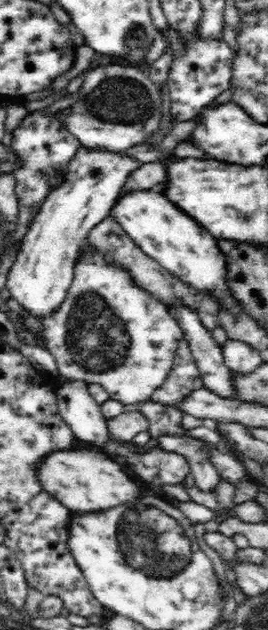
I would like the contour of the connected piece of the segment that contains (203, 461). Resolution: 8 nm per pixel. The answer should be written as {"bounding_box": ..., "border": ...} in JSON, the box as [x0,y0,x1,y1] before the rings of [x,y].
{"bounding_box":[158,432,219,491],"border":[[[182,432],[182,434],[165,435],[158,438],[161,449],[168,452],[174,452],[176,455],[182,456],[186,459],[188,467],[190,467],[190,473],[195,478],[195,484],[204,491],[213,490],[216,479],[219,478],[218,468],[214,464],[214,454],[210,450],[214,450],[215,445],[204,438],[196,438],[188,432]]]}

